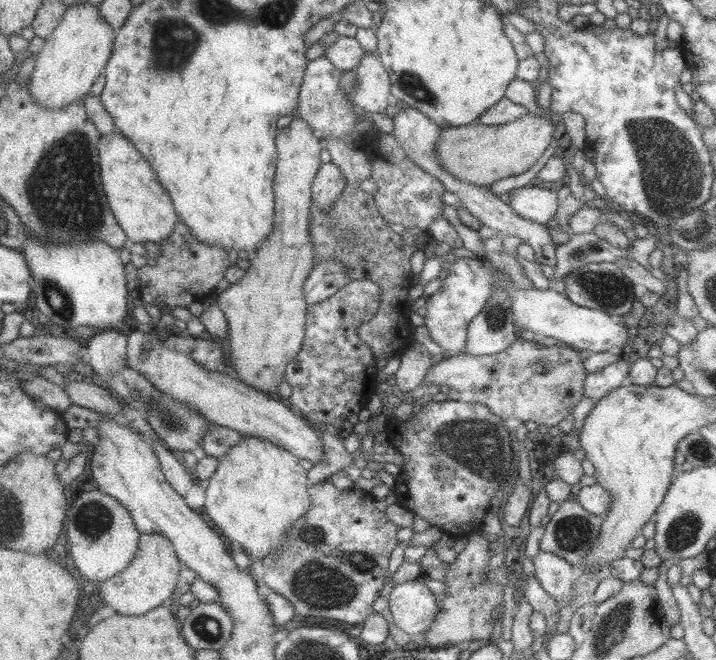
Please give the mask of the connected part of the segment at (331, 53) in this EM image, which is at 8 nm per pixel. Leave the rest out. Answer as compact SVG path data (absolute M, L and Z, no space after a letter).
M340 34L334 42L326 46L324 56L341 72L349 72L358 67L363 59L362 46L354 37L346 37Z

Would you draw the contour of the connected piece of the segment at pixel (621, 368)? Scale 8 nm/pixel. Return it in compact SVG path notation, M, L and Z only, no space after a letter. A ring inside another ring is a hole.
M620 359L619 362L614 362L599 372L587 374L583 383L583 397L596 402L608 392L627 383L629 366L629 363Z

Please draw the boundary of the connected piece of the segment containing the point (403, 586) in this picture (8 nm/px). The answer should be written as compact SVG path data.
M415 579L388 585L385 593L393 616L393 624L400 630L411 635L430 628L440 606L434 594L423 582Z

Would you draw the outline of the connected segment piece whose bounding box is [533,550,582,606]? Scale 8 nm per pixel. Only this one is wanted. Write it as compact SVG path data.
M538 552L533 558L535 566L534 578L540 586L564 604L570 603L574 597L574 583L582 568L572 566L570 562L552 554L552 552Z

